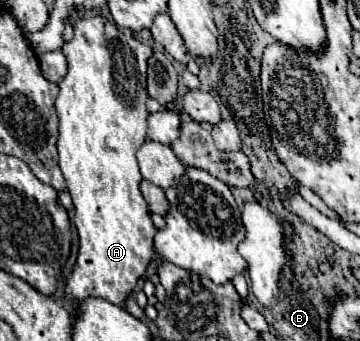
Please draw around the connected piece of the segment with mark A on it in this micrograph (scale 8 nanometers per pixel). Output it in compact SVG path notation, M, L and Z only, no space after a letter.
M106 18L78 20L74 26L74 38L66 42L62 50L68 58L68 74L58 84L60 94L56 98L56 112L60 118L58 156L60 170L74 200L74 226L80 240L76 266L66 278L64 294L74 310L78 310L80 302L88 296L98 296L116 306L124 306L154 256L156 228L148 204L140 194L142 174L136 162L136 150L146 142L146 62L152 50L142 42L134 42L132 46L122 42L116 24Z

